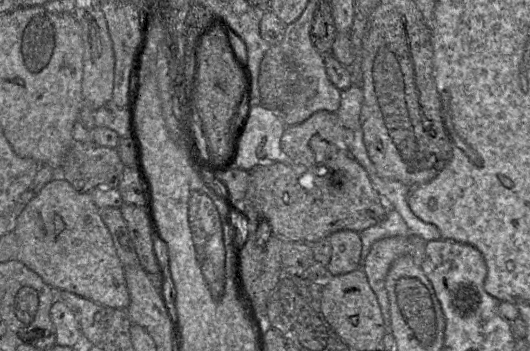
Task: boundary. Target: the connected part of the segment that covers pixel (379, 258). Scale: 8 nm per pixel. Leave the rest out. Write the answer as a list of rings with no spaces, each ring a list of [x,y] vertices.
[[[407,236],[382,238],[372,244],[361,267],[377,297],[386,325],[386,332],[389,331],[390,313],[385,280],[393,261],[404,254],[408,254]]]

